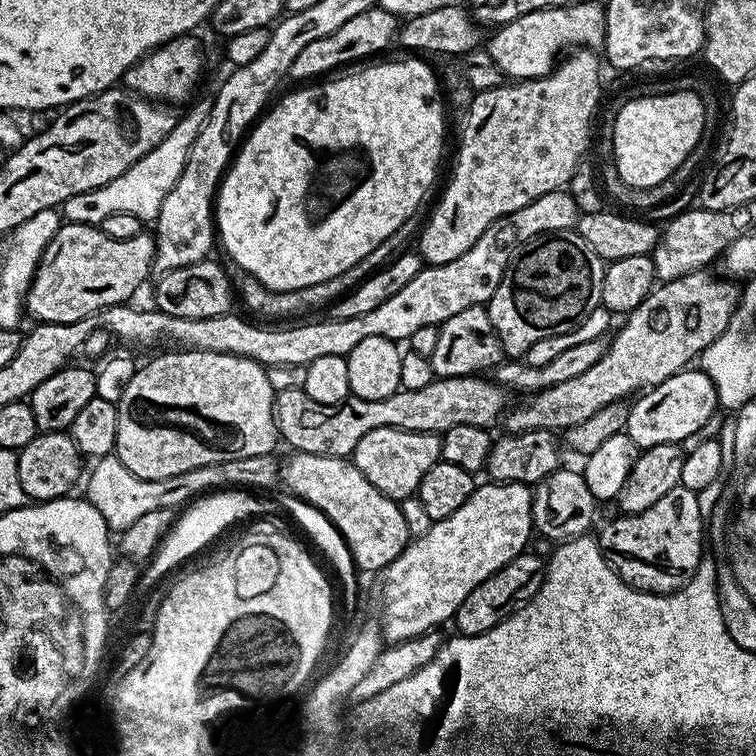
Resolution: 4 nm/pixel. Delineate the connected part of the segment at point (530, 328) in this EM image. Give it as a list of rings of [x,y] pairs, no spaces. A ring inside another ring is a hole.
[[[574,230],[535,236],[515,249],[508,257],[498,290],[494,290],[486,305],[503,355],[527,357],[534,342],[573,332],[582,326],[593,310],[601,307],[605,267],[605,261],[600,260]]]

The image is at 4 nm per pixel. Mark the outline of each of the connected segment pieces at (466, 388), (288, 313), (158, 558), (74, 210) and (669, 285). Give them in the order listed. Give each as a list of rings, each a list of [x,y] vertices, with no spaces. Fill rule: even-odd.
[[[479,375],[474,376],[445,376],[433,378],[430,386],[422,386],[422,390],[406,390],[390,394],[390,398],[378,398],[377,400],[363,400],[357,396],[349,395],[347,400],[334,402],[333,404],[319,404],[306,395],[303,387],[284,388],[275,393],[272,402],[272,418],[276,422],[276,431],[279,439],[284,440],[296,452],[306,454],[318,454],[319,456],[343,456],[351,457],[352,451],[370,434],[370,430],[379,428],[397,428],[398,430],[410,430],[411,432],[434,432],[443,434],[459,424],[466,426],[478,426],[488,428],[492,423],[499,421],[505,415],[504,396],[505,389],[499,384],[484,380]]]
[[[415,219],[407,220],[398,230],[394,230],[394,234],[390,234],[390,238],[386,238],[386,242],[382,242],[374,250],[370,250],[370,254],[366,254],[366,258],[362,258],[362,262],[358,262],[354,266],[350,266],[350,270],[346,270],[342,274],[338,274],[334,278],[330,278],[326,282],[318,282],[314,286],[302,286],[302,290],[286,290],[285,292],[274,292],[269,288],[262,286],[256,278],[249,275],[248,272],[238,267],[233,267],[230,272],[232,281],[232,291],[240,300],[253,312],[256,316],[265,316],[268,322],[296,322],[301,318],[312,318],[329,306],[336,303],[341,296],[345,296],[347,292],[351,292],[356,285],[364,281],[367,276],[371,276],[377,268],[388,263],[405,247],[404,244],[408,239],[415,237],[418,232],[418,224]]]
[[[223,489],[218,492],[209,493],[194,500],[187,505],[184,514],[175,521],[169,533],[160,542],[149,564],[141,573],[137,584],[139,595],[148,593],[168,572],[178,567],[188,558],[196,555],[210,542],[214,541],[224,530],[232,524],[246,518],[272,513],[276,506],[268,498],[260,498],[258,494],[250,493],[245,489]]]
[[[197,99],[191,105],[188,113],[181,115],[176,121],[174,130],[154,150],[150,150],[130,170],[118,174],[106,186],[98,186],[94,190],[86,190],[82,194],[74,194],[74,198],[65,200],[62,205],[62,216],[65,221],[73,224],[95,224],[100,225],[103,220],[110,218],[110,214],[134,214],[141,222],[155,221],[156,215],[162,210],[162,202],[166,202],[166,194],[174,190],[174,182],[182,174],[182,170],[188,161],[190,150],[194,146],[194,138],[202,130],[206,118],[212,109],[211,99]]]
[[[704,270],[691,272],[653,288],[634,311],[627,313],[628,321],[616,337],[611,337],[606,354],[586,374],[578,374],[578,378],[553,388],[543,388],[529,399],[532,401],[525,408],[513,412],[511,409],[502,420],[508,427],[505,429],[509,433],[543,428],[567,430],[586,422],[586,418],[612,402],[627,401],[633,394],[643,393],[676,372],[685,371],[691,365],[688,363],[693,363],[726,330],[742,295],[731,279],[711,280],[708,274]]]

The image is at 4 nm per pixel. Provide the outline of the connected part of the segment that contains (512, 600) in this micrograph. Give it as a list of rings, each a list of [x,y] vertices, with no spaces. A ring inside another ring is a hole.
[[[521,554],[515,556],[504,568],[499,568],[493,576],[486,578],[458,606],[454,617],[455,631],[461,636],[477,636],[494,630],[503,620],[508,620],[520,608],[525,608],[538,594],[544,581],[546,571],[545,557],[528,556]]]

